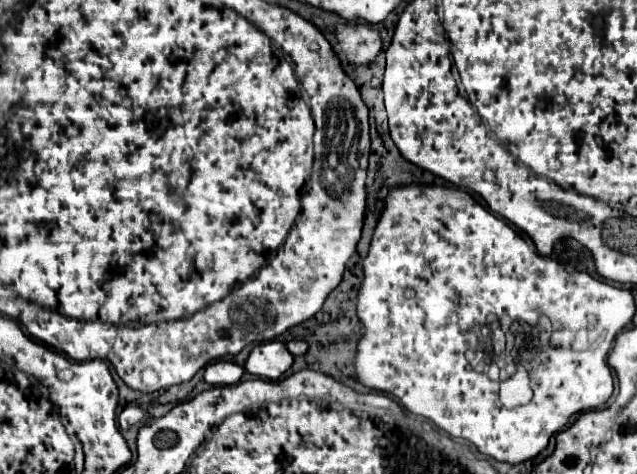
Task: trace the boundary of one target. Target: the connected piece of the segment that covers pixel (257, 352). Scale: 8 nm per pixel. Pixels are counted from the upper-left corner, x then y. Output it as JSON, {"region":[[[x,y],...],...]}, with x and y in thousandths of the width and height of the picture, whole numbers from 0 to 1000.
{"region":[[[416,719],[397,732],[385,778],[394,791],[416,795],[416,800],[438,800],[460,766],[460,749],[451,741],[447,724],[441,719]]]}

